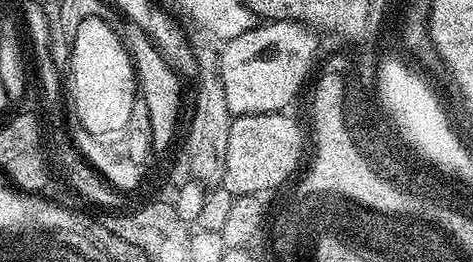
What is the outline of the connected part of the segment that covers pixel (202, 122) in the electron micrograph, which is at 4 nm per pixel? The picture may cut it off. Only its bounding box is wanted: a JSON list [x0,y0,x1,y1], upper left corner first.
[188,49,234,187]

